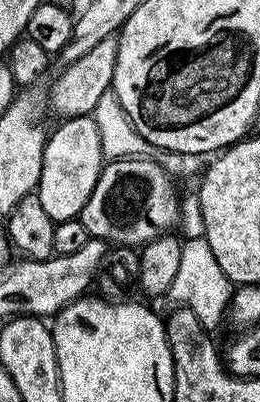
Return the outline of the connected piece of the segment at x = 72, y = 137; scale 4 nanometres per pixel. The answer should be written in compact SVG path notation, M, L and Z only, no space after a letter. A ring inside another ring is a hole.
M90 115L63 118L59 123L62 124L55 131L49 132L36 192L40 197L40 205L44 205L54 224L81 216L84 205L88 205L88 197L92 197L92 189L96 189L96 181L104 166L100 129L96 129L96 121Z

